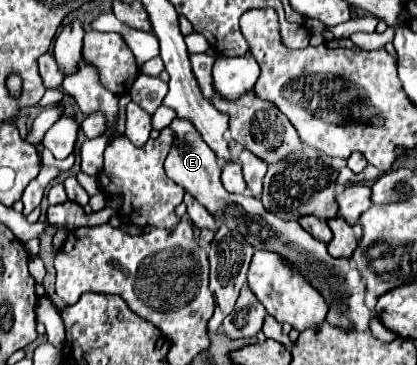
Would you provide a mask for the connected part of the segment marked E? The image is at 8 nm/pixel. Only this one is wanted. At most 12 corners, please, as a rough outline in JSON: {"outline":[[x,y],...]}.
{"outline":[[184,118],[166,174],[256,250],[290,260],[330,304],[334,326],[368,330],[364,284],[348,258],[256,198],[230,194]]}

